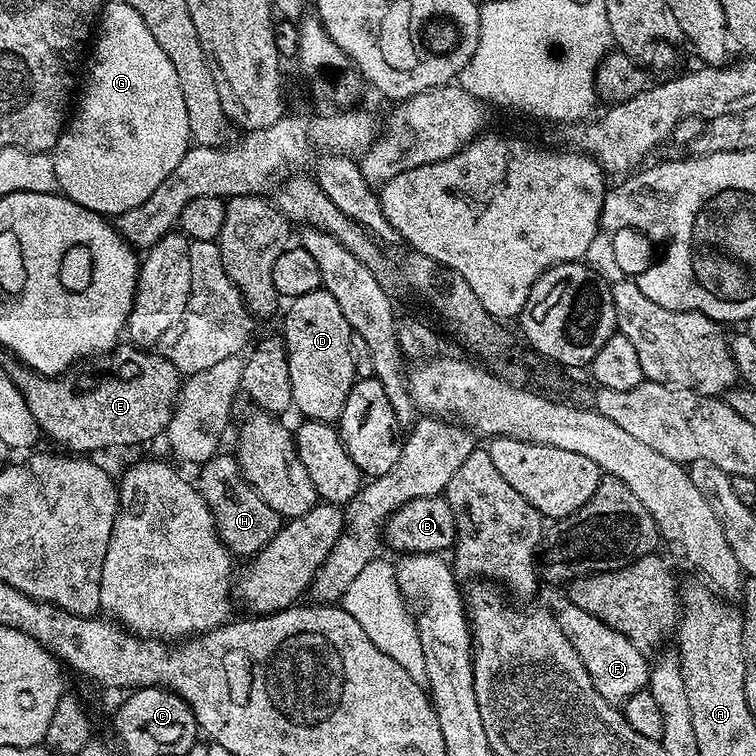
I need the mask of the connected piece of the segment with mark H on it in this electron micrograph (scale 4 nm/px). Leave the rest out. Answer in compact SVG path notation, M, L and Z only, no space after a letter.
M217 454L211 456L199 469L199 491L202 493L212 517L216 520L216 530L220 541L227 546L233 557L251 558L274 538L282 527L282 518L252 489L252 485L242 478L240 461L235 455Z

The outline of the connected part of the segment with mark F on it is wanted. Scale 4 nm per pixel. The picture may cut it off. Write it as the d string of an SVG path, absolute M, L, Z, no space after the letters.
M565 603L565 608L558 612L560 629L578 652L582 666L594 682L594 690L602 694L608 703L616 706L629 700L636 692L642 692L648 686L650 660L641 649L635 648L618 630L604 624L594 614L582 610L576 604Z

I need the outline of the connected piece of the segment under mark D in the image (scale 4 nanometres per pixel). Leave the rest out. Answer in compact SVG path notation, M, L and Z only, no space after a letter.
M321 290L302 294L289 304L292 305L284 320L282 336L288 346L295 411L300 411L301 417L310 420L339 421L342 406L346 406L346 398L358 379L350 354L350 342L354 335L352 328L329 292Z

